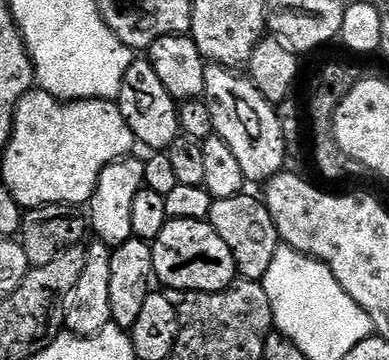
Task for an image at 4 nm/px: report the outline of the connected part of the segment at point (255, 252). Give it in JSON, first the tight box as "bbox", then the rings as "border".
{"bbox":[206,192,282,280],"border":[[[245,192],[238,196],[215,199],[206,221],[212,225],[214,232],[218,232],[218,236],[222,236],[222,240],[226,240],[230,252],[234,252],[237,275],[244,280],[263,280],[274,260],[276,249],[282,243],[268,207],[259,197],[251,198],[250,194]]]}

